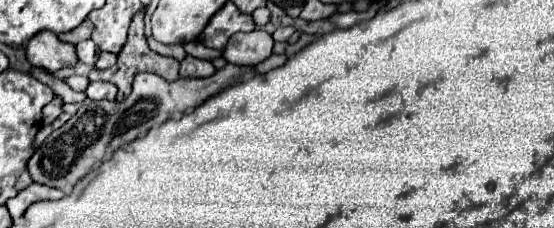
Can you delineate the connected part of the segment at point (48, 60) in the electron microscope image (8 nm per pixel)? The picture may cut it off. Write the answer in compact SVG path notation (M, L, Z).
M48 30L38 32L28 42L26 58L30 60L30 64L40 66L40 68L50 70L50 72L56 72L64 66L78 64L76 48L72 44L66 44L66 42L58 40L58 36L48 32Z

